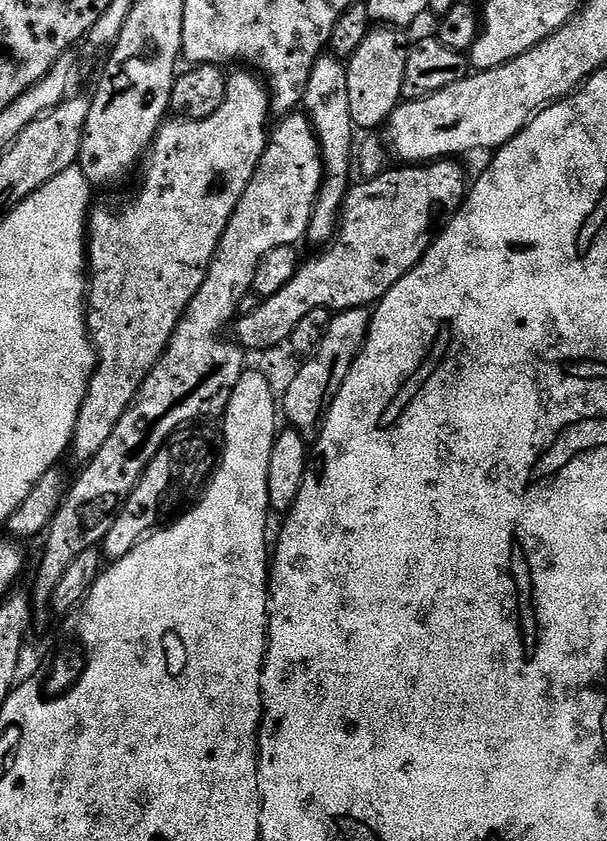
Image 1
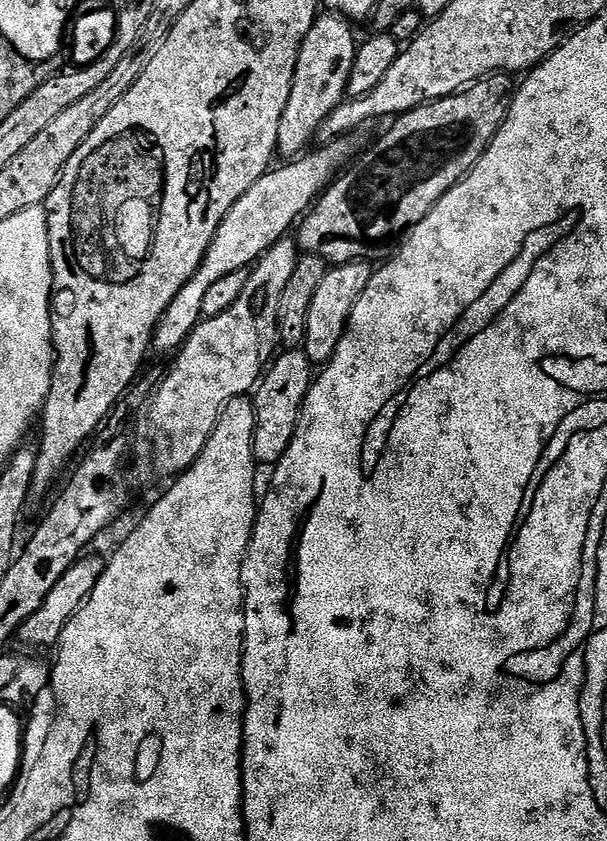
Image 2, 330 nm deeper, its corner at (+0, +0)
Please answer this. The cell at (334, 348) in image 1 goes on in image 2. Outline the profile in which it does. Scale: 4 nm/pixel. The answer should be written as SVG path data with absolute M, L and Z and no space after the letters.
M366 260L329 267L326 278L322 278L318 291L314 294L314 302L310 302L310 314L306 314L306 334L302 350L313 365L323 366L331 360L342 334L348 328L350 314L358 298L362 298L362 290L366 290L373 271L373 265Z

